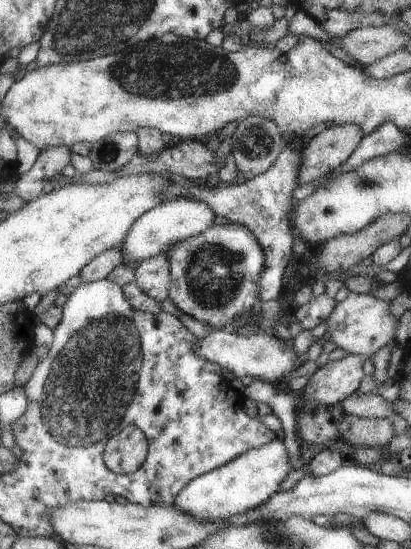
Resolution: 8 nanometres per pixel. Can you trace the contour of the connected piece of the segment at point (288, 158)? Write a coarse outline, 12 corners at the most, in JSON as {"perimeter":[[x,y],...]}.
{"perimeter":[[302,133],[263,172],[220,187],[167,185],[202,201],[265,250],[259,301],[277,299],[291,255],[289,207]]}

